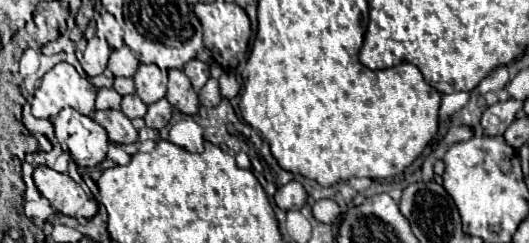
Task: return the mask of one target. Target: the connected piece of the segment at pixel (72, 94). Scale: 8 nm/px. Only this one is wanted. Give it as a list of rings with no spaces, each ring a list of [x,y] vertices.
[[[58,63],[42,77],[42,85],[32,99],[32,115],[48,119],[64,107],[90,115],[94,111],[96,91],[92,81],[82,77],[70,63]]]

